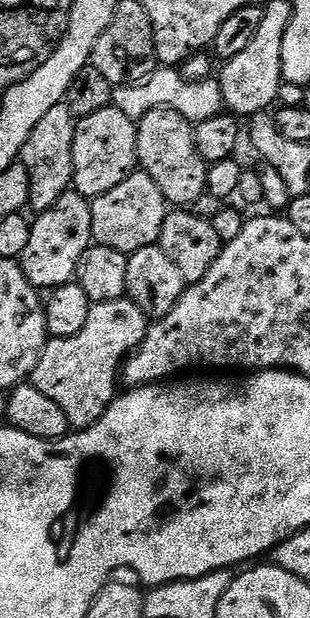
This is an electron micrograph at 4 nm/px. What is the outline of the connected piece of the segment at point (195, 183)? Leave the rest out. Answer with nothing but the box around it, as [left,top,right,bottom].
[135,108,209,208]

